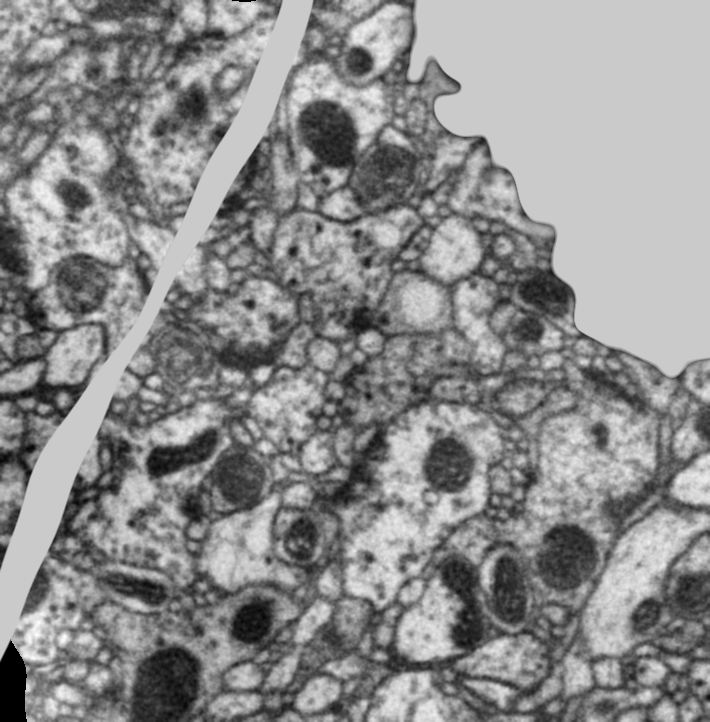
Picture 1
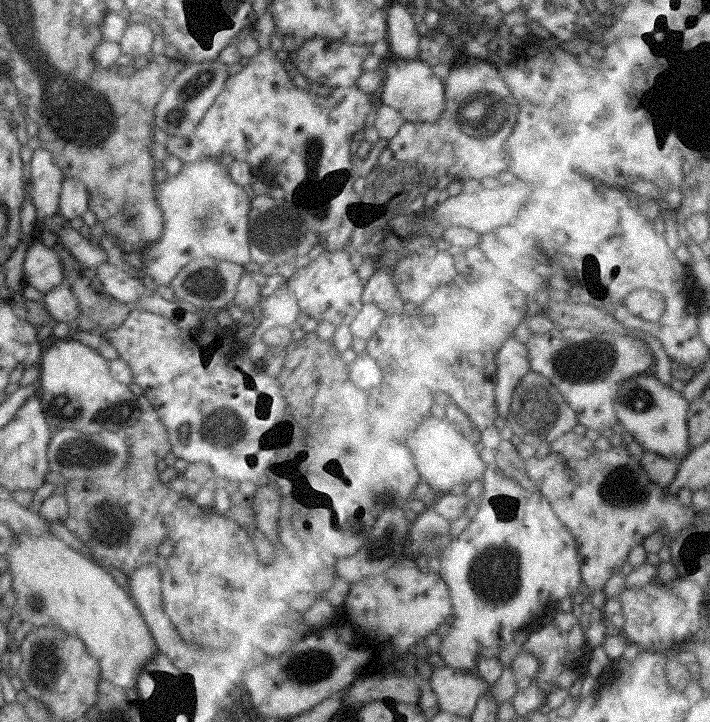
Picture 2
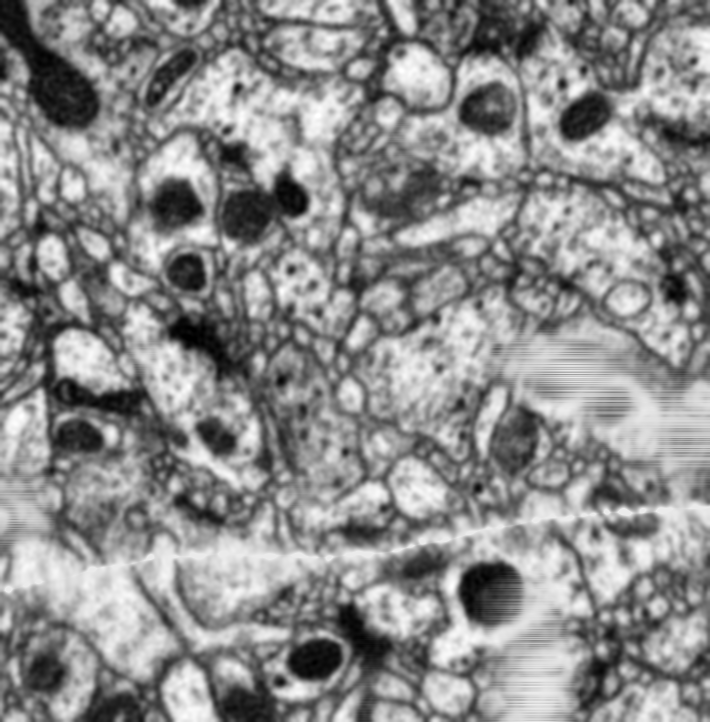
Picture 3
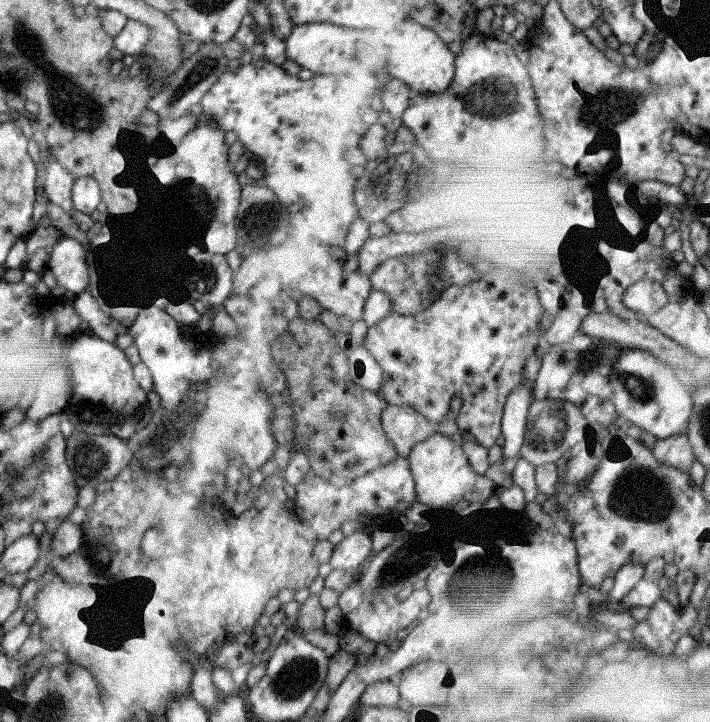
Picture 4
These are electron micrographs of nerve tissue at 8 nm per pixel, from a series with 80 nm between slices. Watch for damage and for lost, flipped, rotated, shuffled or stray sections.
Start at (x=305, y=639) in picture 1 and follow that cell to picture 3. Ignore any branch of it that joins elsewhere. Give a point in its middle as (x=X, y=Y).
(x=134, y=286)

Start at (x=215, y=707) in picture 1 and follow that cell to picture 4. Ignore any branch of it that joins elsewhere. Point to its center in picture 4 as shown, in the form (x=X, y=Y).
(x=60, y=181)

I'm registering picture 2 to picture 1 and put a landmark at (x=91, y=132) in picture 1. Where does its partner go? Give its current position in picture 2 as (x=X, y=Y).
(x=640, y=163)

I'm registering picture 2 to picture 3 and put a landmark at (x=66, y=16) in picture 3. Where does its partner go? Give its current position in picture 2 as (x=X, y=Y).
(x=76, y=32)

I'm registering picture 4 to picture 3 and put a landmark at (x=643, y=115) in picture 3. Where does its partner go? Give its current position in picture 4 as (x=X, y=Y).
(x=662, y=112)

